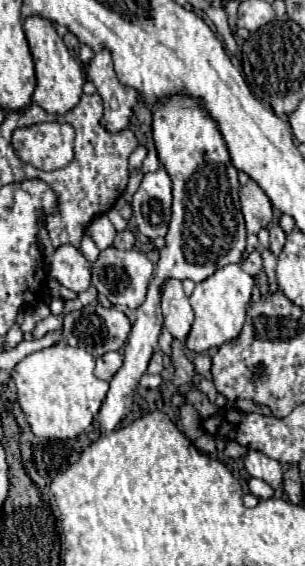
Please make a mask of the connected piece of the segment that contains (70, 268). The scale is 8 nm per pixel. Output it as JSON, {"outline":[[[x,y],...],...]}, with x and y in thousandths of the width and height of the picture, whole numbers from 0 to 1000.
{"outline":[[[207,431],[167,449],[154,477],[167,491],[239,516],[272,516],[298,502],[298,466],[272,445],[233,431]]]}

